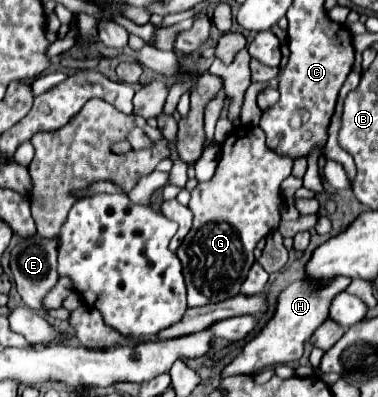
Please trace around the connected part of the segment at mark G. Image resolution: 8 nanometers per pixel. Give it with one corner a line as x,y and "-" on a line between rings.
237,126
221,146
221,160
215,170
215,176
209,182
201,182
191,192
189,210
193,212
193,228
181,242
177,256
183,264
183,276
187,284
187,304
189,306
205,306
213,302
221,302
239,294
245,276
255,262
253,250
257,242
279,228
279,202
281,192
279,184
291,176
293,160
289,156
279,156
265,144
265,134
259,126

